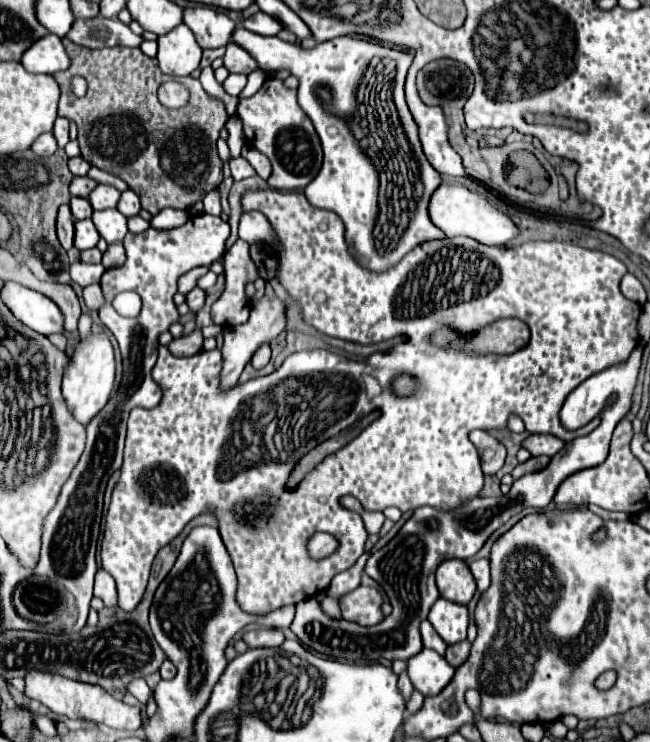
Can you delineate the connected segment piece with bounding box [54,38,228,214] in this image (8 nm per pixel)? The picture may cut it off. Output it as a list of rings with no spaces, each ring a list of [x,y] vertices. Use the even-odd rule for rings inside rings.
[[[62,38],[66,52],[70,54],[72,66],[66,72],[54,74],[56,82],[62,88],[58,116],[64,116],[68,120],[74,120],[78,126],[78,142],[82,150],[82,158],[86,158],[92,166],[102,168],[114,176],[120,176],[126,180],[130,190],[134,190],[142,202],[142,208],[146,208],[150,214],[158,214],[164,208],[178,208],[188,210],[196,202],[200,202],[210,190],[218,188],[222,182],[222,160],[218,158],[216,140],[222,130],[222,126],[228,120],[228,114],[224,110],[224,104],[220,100],[210,98],[202,86],[200,80],[186,76],[186,78],[174,78],[176,82],[182,82],[190,86],[190,104],[178,110],[168,110],[158,102],[158,88],[166,80],[170,80],[162,70],[158,68],[156,58],[148,58],[140,48],[102,48],[102,50],[90,50],[84,46],[78,46],[70,42],[68,38]],[[82,76],[88,82],[86,96],[78,98],[72,92],[72,78]]]

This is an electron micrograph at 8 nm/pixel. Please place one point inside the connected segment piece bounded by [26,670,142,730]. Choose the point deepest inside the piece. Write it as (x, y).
(72, 699)

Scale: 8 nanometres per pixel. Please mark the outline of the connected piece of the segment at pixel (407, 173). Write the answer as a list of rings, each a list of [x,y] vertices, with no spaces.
[[[238,28],[232,34],[232,40],[240,44],[244,50],[248,50],[260,70],[288,70],[292,76],[300,80],[298,86],[298,104],[302,110],[310,116],[324,148],[324,164],[318,172],[318,176],[306,186],[306,198],[310,204],[316,208],[326,208],[336,212],[344,226],[346,226],[346,242],[350,248],[356,252],[358,258],[362,258],[366,268],[380,272],[396,262],[402,260],[406,252],[410,252],[414,246],[426,240],[434,238],[444,238],[444,232],[436,228],[428,216],[428,198],[434,194],[434,188],[440,186],[442,178],[440,174],[430,166],[428,158],[422,152],[422,144],[418,138],[418,124],[414,122],[408,106],[406,106],[406,96],[404,96],[404,78],[406,72],[412,64],[412,54],[394,50],[394,60],[398,60],[396,66],[396,86],[394,86],[394,100],[396,108],[400,114],[400,124],[402,132],[352,132],[352,112],[356,112],[358,102],[356,102],[356,90],[358,82],[362,78],[362,70],[366,70],[370,58],[384,54],[384,46],[368,40],[356,40],[350,36],[338,36],[334,40],[316,44],[314,48],[302,48],[300,42],[284,42],[278,36],[258,36],[254,32],[248,32],[244,28]]]

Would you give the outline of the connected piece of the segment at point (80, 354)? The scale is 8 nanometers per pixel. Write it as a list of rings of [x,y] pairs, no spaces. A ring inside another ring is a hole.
[[[92,334],[88,340],[80,340],[62,380],[62,396],[72,416],[86,426],[90,418],[94,418],[94,414],[98,414],[106,406],[108,398],[114,392],[114,386],[116,386],[116,360],[110,340],[104,334]]]

